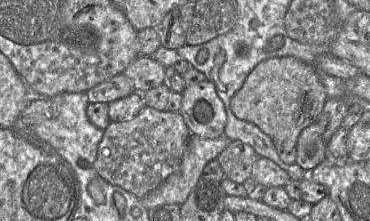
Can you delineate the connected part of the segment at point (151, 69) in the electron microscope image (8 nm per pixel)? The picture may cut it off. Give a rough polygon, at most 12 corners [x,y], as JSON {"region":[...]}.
{"region":[[139,56],[123,71],[143,95],[177,73],[152,56]]}

